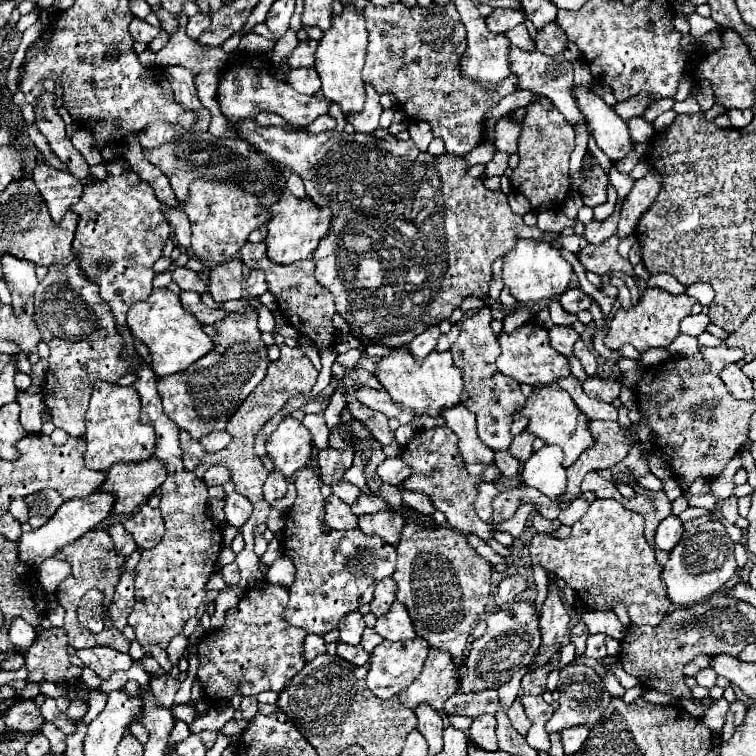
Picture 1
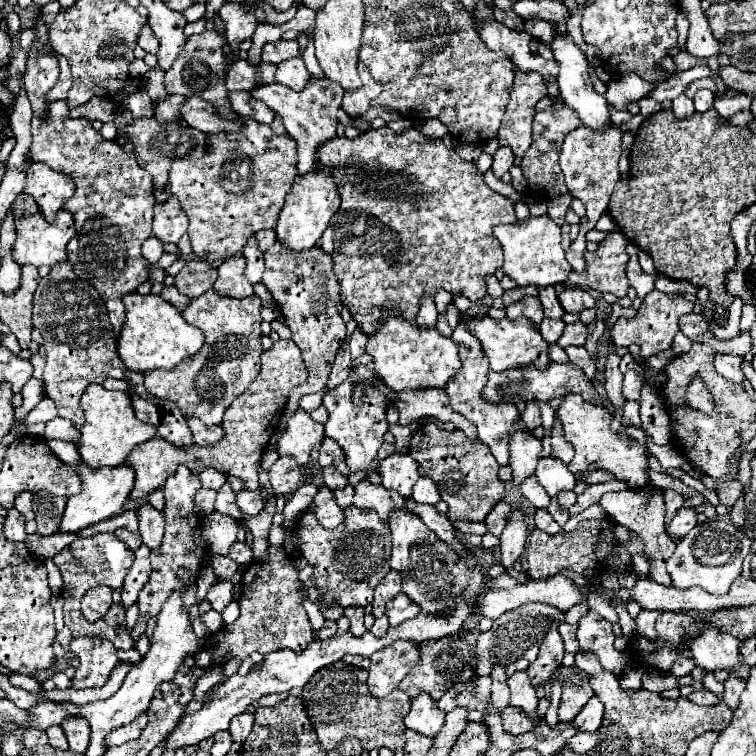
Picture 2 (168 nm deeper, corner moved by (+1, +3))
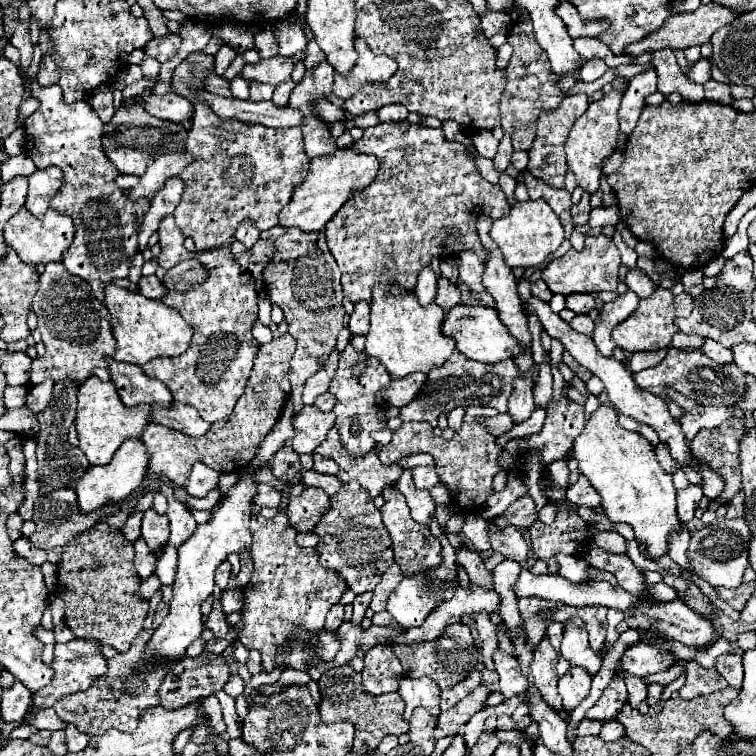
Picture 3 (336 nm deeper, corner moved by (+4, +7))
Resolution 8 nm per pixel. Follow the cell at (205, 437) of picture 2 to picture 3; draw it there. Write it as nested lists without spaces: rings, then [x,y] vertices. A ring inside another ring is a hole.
[[[173,403],[171,407],[151,407],[151,421],[181,431],[189,437],[203,437],[211,427],[207,421],[201,421],[197,409],[181,403]]]

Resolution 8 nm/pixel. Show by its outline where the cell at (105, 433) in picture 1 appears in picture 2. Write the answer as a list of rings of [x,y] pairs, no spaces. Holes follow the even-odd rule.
[[[88,385],[80,399],[80,407],[84,411],[84,427],[82,437],[78,441],[78,453],[88,467],[114,467],[126,461],[130,451],[152,439],[156,435],[156,427],[144,421],[138,421],[132,409],[132,401],[128,391],[108,391],[102,385]]]

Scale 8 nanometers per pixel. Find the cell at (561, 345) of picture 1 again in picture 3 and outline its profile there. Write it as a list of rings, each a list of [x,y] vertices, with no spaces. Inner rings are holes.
[[[575,315],[569,325],[571,325],[577,333],[583,333],[583,335],[587,335],[587,337],[593,335],[593,321],[591,321],[587,315]]]

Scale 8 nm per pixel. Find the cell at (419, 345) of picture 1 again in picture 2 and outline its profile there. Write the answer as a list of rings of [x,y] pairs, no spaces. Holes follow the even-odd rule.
[[[424,295],[422,301],[420,301],[420,311],[418,311],[418,317],[416,317],[416,325],[418,327],[434,327],[436,317],[438,317],[438,309],[434,305],[434,297]]]

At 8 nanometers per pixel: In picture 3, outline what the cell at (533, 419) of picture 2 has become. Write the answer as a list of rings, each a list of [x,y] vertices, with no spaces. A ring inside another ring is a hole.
[[[539,365],[539,379],[533,387],[533,397],[537,407],[547,407],[551,401],[551,387],[553,387],[553,377],[551,377],[551,367],[549,365]]]

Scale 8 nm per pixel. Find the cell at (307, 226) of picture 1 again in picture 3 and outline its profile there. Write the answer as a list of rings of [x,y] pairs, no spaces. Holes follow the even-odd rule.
[[[337,149],[337,153],[329,157],[315,157],[311,159],[309,173],[305,181],[295,189],[289,205],[281,209],[279,225],[281,227],[299,227],[301,231],[323,231],[325,223],[341,209],[341,205],[351,197],[351,193],[359,187],[363,189],[369,185],[379,171],[379,161],[373,155],[363,155],[363,153],[353,153],[351,149]]]

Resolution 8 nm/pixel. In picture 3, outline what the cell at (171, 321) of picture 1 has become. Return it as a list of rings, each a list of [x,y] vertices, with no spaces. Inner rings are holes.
[[[107,285],[105,305],[111,313],[113,337],[117,341],[117,351],[113,355],[115,361],[125,361],[143,367],[155,357],[177,357],[187,351],[193,337],[193,329],[175,309],[167,307],[163,301],[147,299],[141,293],[133,293],[117,285]]]

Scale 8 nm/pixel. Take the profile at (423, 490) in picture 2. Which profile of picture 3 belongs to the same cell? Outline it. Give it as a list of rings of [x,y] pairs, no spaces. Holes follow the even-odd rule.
[[[415,467],[413,479],[415,479],[417,489],[427,489],[427,491],[431,491],[439,483],[437,471],[433,467]]]

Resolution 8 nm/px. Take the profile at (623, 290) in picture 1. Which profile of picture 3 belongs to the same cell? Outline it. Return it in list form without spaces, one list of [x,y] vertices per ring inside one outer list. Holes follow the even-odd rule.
[[[627,291],[625,295],[617,297],[611,303],[605,303],[603,309],[599,311],[597,319],[595,319],[595,333],[593,333],[593,341],[599,347],[601,355],[605,357],[613,357],[615,351],[615,341],[611,339],[611,331],[617,323],[625,321],[639,305],[639,297],[633,291]]]

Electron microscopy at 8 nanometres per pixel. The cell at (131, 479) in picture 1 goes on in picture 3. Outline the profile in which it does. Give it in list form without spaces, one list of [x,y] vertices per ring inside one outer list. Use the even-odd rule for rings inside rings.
[[[289,333],[261,345],[243,397],[237,401],[233,413],[225,421],[211,425],[207,435],[193,439],[165,425],[149,423],[145,433],[141,435],[141,441],[149,453],[147,477],[169,479],[171,483],[183,487],[185,481],[189,481],[189,473],[195,463],[205,463],[219,473],[237,473],[245,469],[249,461],[253,461],[257,445],[265,439],[265,433],[269,433],[269,429],[273,429],[273,425],[277,423],[277,417],[281,417],[281,409],[289,399],[289,361],[293,357],[293,351],[295,339],[289,337]]]

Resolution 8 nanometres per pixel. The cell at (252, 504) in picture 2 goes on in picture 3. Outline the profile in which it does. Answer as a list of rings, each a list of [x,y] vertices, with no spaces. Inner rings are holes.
[[[257,485],[257,495],[253,497],[253,507],[279,507],[281,493],[275,491],[271,485]]]

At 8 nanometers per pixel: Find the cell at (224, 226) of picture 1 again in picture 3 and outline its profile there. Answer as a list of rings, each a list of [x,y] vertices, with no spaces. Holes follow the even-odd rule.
[[[195,51],[173,69],[171,77],[173,91],[189,99],[195,107],[185,143],[186,152],[195,155],[195,161],[179,173],[185,187],[173,215],[181,233],[195,241],[197,251],[229,245],[245,219],[251,219],[259,231],[275,227],[279,211],[289,203],[293,189],[309,171],[309,157],[305,157],[299,127],[275,129],[257,123],[225,121],[201,101],[195,91],[205,89],[207,75],[213,69],[215,57]]]

